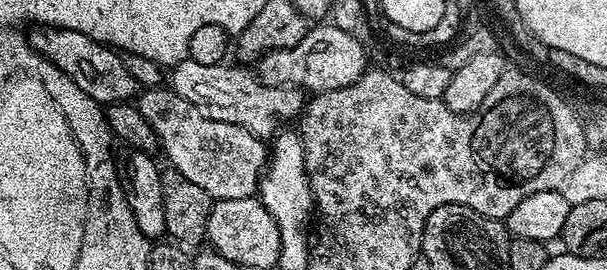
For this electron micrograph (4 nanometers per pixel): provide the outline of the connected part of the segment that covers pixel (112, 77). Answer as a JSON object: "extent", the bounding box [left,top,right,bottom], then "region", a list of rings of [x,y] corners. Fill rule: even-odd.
{"extent":[30,26,140,106],"region":[[[38,26],[33,31],[30,36],[31,47],[38,55],[53,62],[96,103],[103,106],[120,104],[133,101],[139,95],[140,85],[136,82],[136,78],[128,74],[128,66],[124,66],[121,55],[110,45],[88,38],[88,34],[80,34],[71,28]]]}

